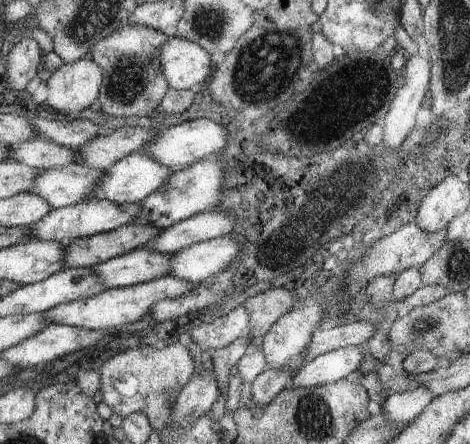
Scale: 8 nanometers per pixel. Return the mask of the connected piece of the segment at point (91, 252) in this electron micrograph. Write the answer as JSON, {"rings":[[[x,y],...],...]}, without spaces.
{"rings":[[[126,225],[89,238],[63,239],[66,268],[85,268],[146,246],[161,229],[154,225]]]}

